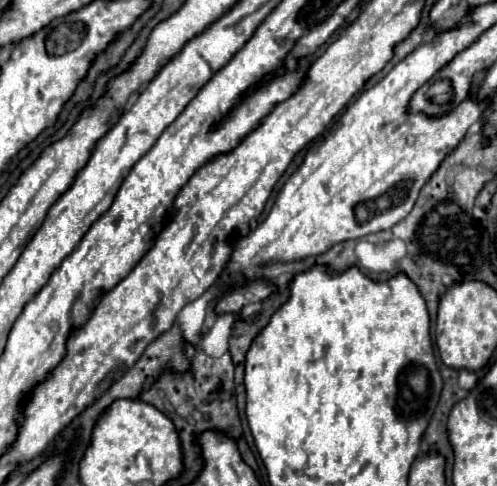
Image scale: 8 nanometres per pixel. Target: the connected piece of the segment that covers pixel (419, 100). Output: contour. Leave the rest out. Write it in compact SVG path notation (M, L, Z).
M426 86L424 88L420 88L414 96L412 96L412 100L410 100L410 110L412 112L426 112L426 110L430 110L430 102L426 102Z

